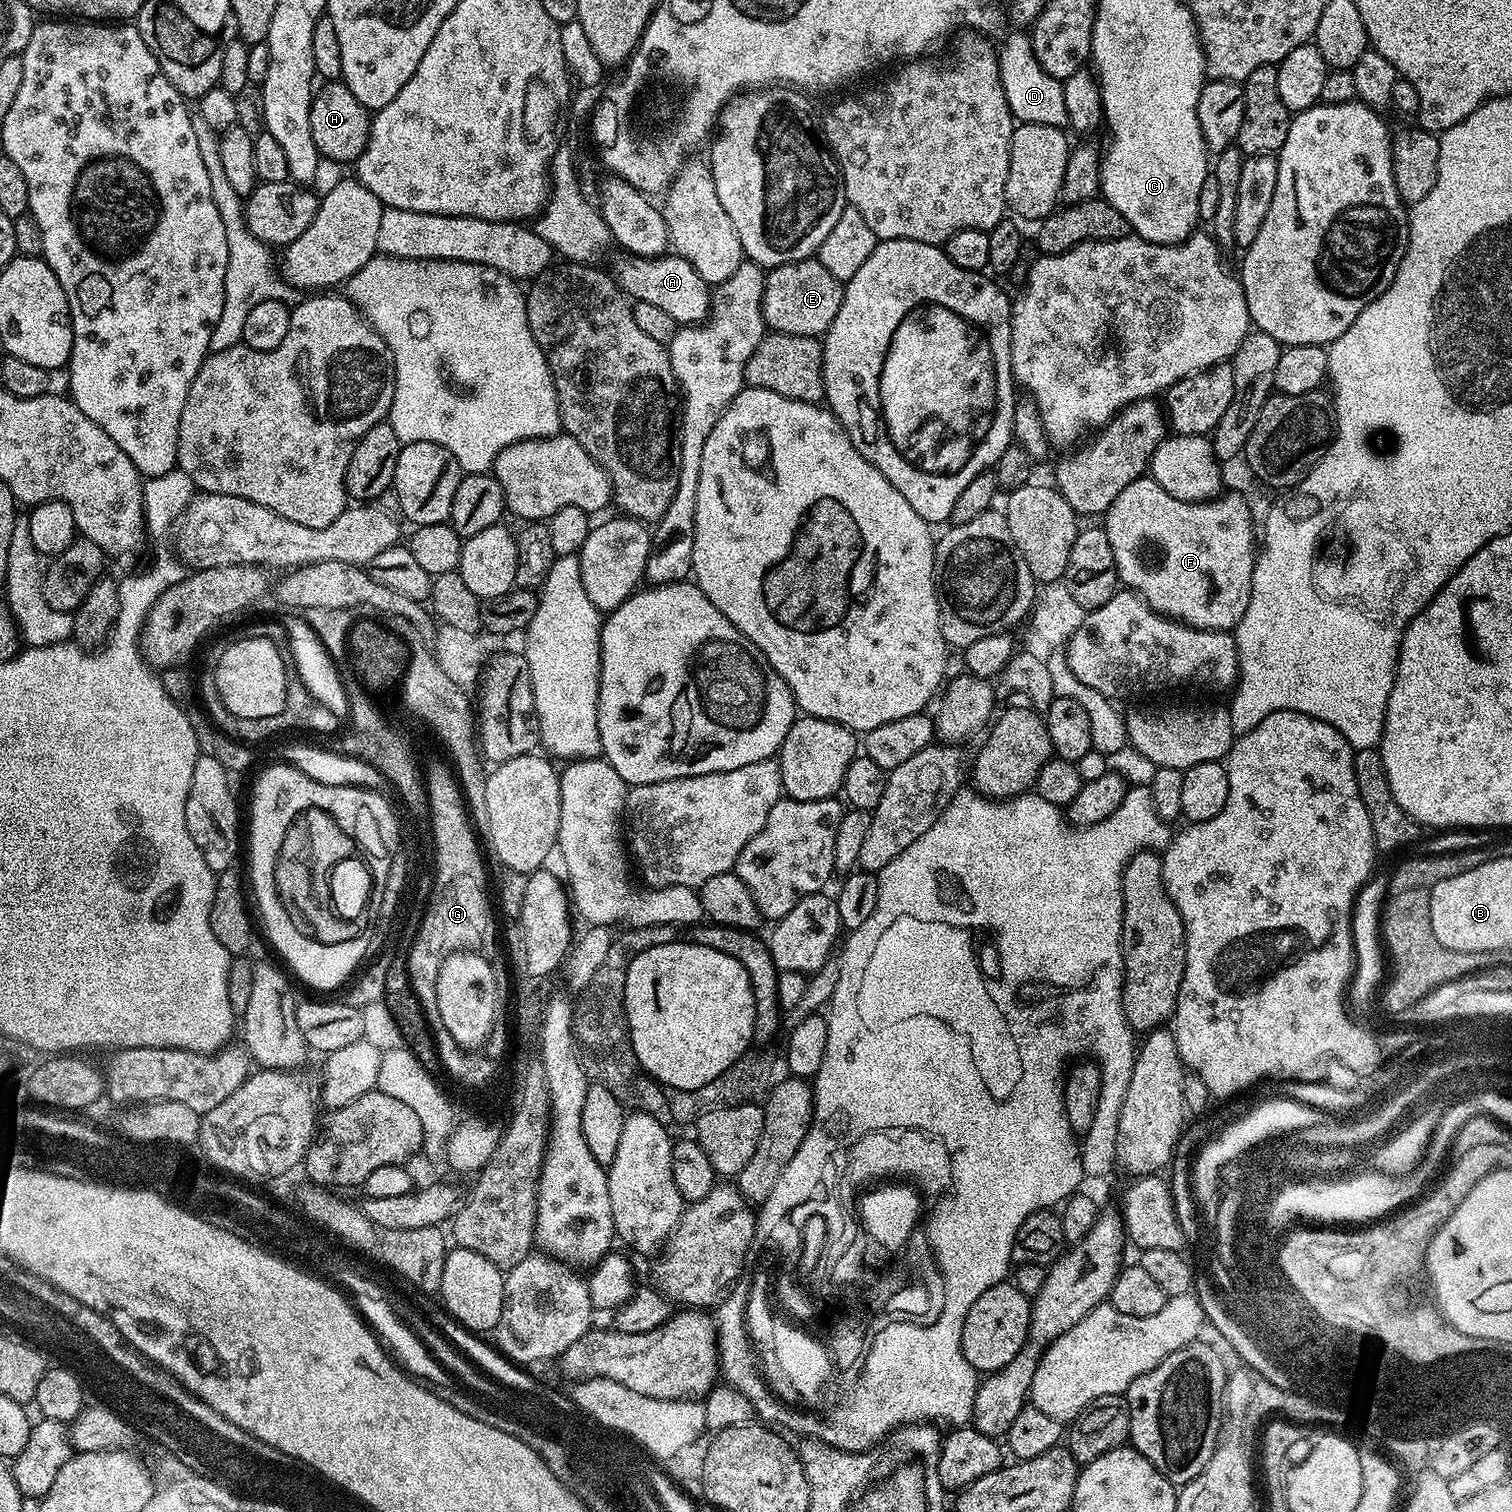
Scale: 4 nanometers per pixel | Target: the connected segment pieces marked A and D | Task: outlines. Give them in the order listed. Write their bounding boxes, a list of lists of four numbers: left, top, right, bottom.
[[614,254,710,326],[998,30,1068,128]]

